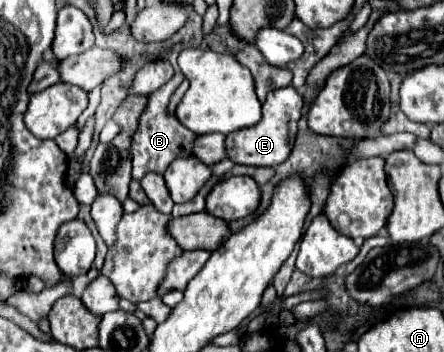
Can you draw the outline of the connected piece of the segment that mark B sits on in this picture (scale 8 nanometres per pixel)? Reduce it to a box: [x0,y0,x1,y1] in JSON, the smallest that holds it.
[132,72,196,180]

